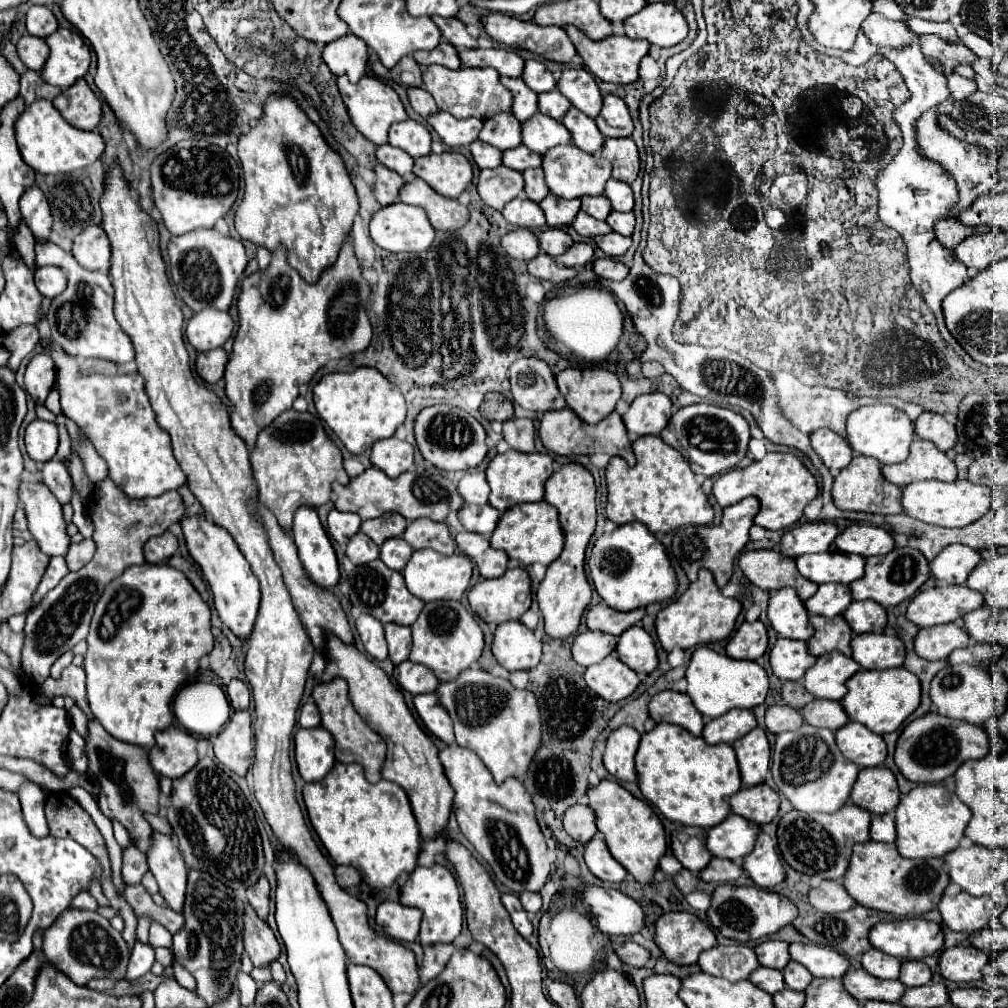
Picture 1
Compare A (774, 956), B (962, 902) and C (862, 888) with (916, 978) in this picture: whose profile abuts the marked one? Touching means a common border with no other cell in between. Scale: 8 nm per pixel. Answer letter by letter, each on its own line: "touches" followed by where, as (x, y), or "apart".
A: apart
B: apart
C: apart

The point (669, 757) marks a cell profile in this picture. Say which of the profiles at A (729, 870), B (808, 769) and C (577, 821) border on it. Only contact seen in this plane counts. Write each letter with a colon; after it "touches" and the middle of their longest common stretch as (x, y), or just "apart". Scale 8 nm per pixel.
A: apart
B: apart
C: apart

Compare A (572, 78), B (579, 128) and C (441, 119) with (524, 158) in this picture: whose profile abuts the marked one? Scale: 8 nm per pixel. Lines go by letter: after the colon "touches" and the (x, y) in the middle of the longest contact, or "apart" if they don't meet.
A: apart
B: apart
C: apart

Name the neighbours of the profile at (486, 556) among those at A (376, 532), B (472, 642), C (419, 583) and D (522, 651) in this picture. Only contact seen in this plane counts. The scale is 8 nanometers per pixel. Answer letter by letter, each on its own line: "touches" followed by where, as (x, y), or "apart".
A: apart
B: apart
C: touches (466, 556)
D: apart

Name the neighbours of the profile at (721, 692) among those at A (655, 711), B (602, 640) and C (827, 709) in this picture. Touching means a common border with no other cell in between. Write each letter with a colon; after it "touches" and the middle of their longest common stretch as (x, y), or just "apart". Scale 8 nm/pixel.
A: touches (695, 706)
B: apart
C: apart

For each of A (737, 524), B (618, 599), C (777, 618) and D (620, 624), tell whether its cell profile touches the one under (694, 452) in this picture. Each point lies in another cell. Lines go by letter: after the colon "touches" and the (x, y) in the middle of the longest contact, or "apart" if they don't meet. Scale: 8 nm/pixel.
A: apart
B: apart
C: apart
D: apart

